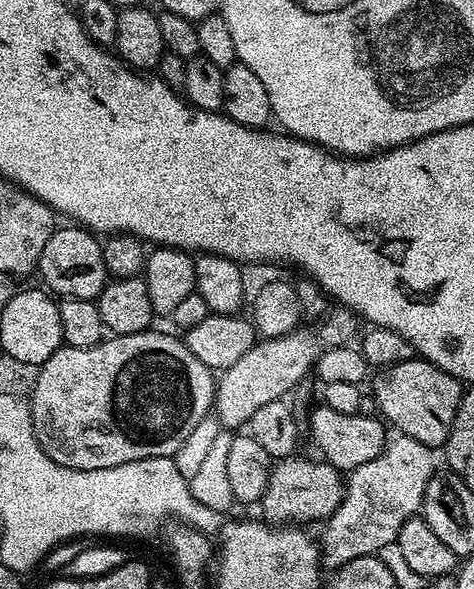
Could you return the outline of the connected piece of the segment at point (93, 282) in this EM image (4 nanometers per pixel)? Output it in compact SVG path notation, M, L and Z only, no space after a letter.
M82 225L67 226L71 227L56 226L49 242L45 244L45 249L41 249L37 275L43 278L42 286L56 296L65 299L98 300L100 293L103 292L103 286L109 281L105 269L103 244Z

